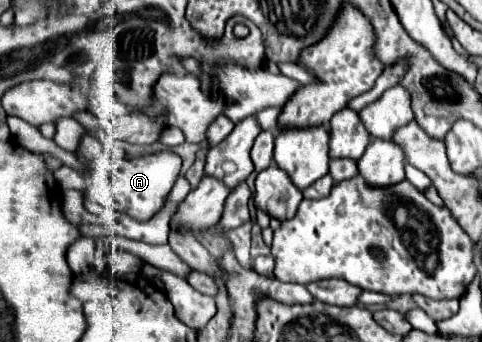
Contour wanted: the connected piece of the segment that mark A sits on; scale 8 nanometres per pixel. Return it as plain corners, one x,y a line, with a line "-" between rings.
160,150
136,156
132,160
120,160
110,174
110,184
118,204
118,212
124,212
140,222
150,220
164,208
166,198
180,174
180,168
182,168
182,158
172,150

